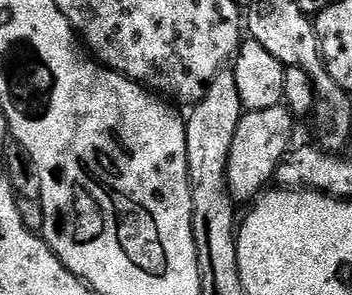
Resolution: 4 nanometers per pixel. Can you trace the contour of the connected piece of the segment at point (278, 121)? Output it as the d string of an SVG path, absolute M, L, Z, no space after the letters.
M284 104L267 107L267 111L248 111L242 116L239 127L235 127L235 140L227 163L229 192L238 202L252 202L266 188L264 185L276 178L279 163L294 144L293 122L295 117Z

